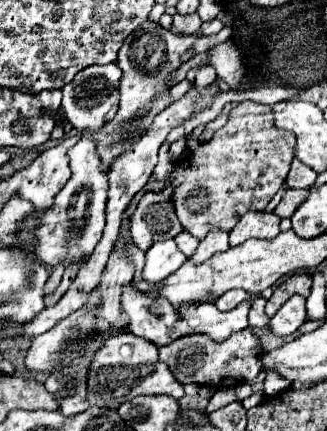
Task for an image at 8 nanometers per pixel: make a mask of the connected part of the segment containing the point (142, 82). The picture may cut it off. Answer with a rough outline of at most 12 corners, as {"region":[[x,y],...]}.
{"region":[[152,20],[124,40],[118,114],[94,138],[102,164],[138,140],[170,104],[166,76],[188,48],[230,40],[178,38]]}

